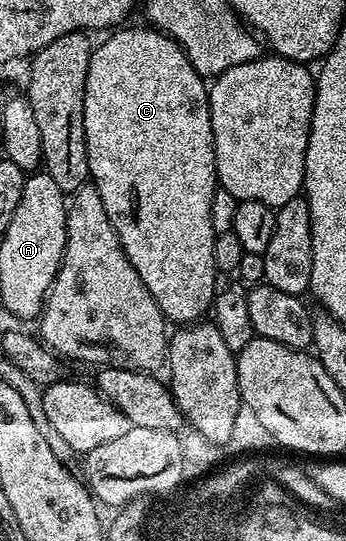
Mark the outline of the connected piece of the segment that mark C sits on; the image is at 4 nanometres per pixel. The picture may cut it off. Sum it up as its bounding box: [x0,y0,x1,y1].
[84,25,218,325]

